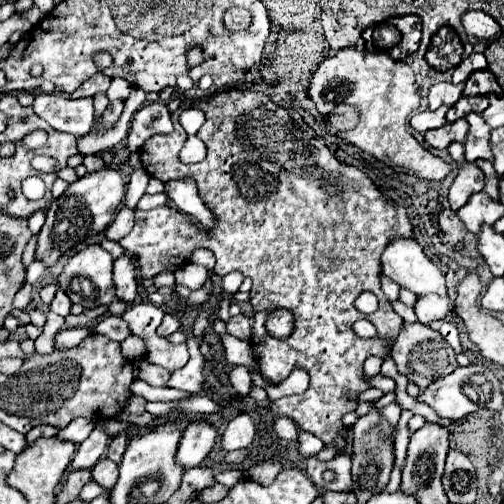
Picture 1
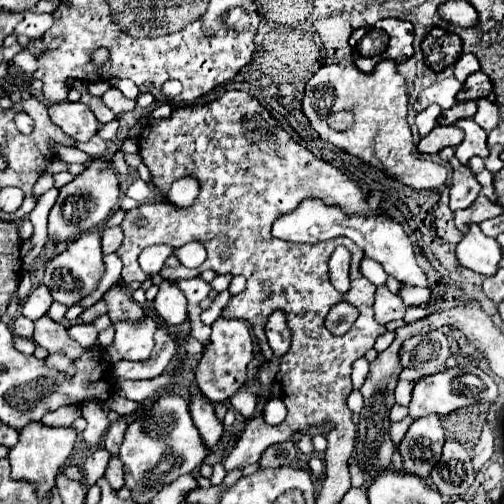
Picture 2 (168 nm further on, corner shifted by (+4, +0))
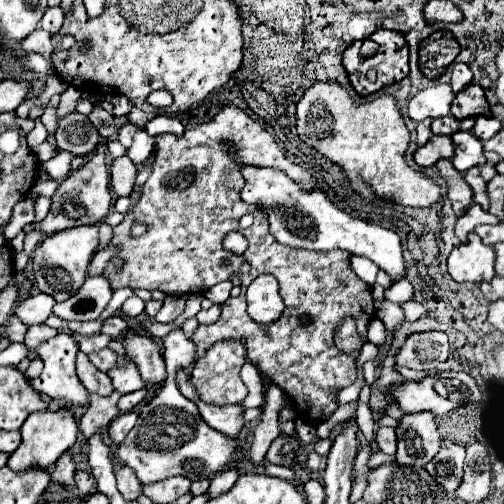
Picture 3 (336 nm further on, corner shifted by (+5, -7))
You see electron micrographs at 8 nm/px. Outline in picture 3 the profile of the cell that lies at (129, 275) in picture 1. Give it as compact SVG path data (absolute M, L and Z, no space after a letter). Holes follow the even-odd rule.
M127 332L119 340L125 344L129 358L133 358L133 362L137 364L141 378L147 384L163 386L163 382L167 380L167 372L157 342L151 336L145 336L141 332Z

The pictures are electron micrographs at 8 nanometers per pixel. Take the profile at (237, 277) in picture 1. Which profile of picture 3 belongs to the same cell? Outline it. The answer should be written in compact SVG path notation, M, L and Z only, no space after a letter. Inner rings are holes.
M227 280L227 282L223 282L223 284L215 284L215 286L209 288L203 296L209 298L213 304L223 304L223 302L229 298L231 288L233 288L233 284Z

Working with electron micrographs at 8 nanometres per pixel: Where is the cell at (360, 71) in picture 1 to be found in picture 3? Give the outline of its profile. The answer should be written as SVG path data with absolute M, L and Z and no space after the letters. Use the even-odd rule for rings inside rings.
M315 82L297 104L297 134L305 144L341 166L349 180L361 178L383 200L413 208L427 208L439 200L439 186L405 162L409 130L393 96L379 96L355 106L337 82Z

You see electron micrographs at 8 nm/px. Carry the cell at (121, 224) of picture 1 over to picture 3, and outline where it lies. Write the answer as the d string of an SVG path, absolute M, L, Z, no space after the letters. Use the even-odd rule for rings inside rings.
M107 246L107 248L103 248L101 252L97 252L97 254L93 256L91 264L89 264L89 276L99 276L99 274L103 272L105 264L107 264L113 256L117 256L117 252L119 252L117 246Z

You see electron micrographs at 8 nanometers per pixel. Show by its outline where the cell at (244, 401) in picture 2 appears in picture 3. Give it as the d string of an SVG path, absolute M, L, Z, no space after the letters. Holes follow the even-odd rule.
M229 468L229 470L225 470L223 474L217 474L217 476L211 480L211 486L209 486L209 490L207 490L209 500L221 496L223 492L229 492L229 490L233 488L233 484L237 482L237 478L239 478L239 472L237 472L235 468Z

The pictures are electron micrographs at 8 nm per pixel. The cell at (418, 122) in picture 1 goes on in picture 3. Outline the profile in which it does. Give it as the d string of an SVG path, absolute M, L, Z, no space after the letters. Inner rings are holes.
M423 120L417 124L417 144L423 146L431 138L431 120Z

